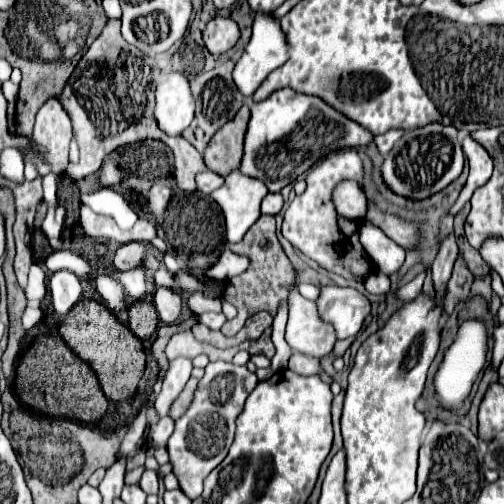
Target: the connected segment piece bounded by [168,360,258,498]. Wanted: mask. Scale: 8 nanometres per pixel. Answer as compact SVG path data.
M210 362L206 374L198 384L194 402L188 412L176 420L174 434L168 440L170 462L174 464L174 474L180 480L180 490L190 498L202 494L204 478L226 458L236 432L236 418L244 408L248 394L256 388L258 378L246 366L236 366L232 362Z

